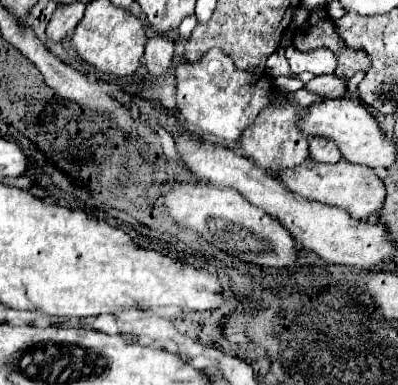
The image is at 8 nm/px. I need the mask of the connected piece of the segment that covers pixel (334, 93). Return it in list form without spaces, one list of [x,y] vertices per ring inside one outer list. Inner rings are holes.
[[[331,73],[331,75],[319,75],[313,81],[309,81],[305,85],[305,89],[311,91],[311,93],[317,93],[321,97],[327,97],[327,99],[343,97],[347,93],[347,79],[341,79],[335,73]]]

